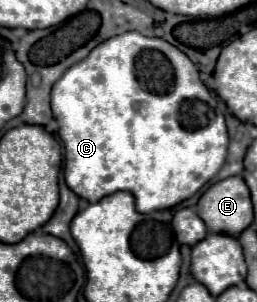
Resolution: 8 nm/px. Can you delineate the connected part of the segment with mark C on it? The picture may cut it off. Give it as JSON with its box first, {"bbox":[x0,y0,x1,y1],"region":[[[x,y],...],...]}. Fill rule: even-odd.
{"bbox":[51,31,229,213],"region":[[[127,31],[123,35],[111,37],[109,41],[103,41],[101,45],[97,45],[97,49],[93,49],[93,53],[89,53],[89,57],[85,57],[85,61],[79,61],[77,65],[69,67],[63,73],[63,77],[57,81],[57,85],[53,85],[51,109],[53,109],[53,117],[59,123],[57,134],[65,145],[65,171],[63,171],[65,181],[67,181],[69,189],[73,189],[79,197],[83,197],[91,203],[97,203],[99,199],[103,199],[115,191],[129,191],[137,201],[139,213],[151,213],[157,209],[171,209],[175,205],[179,205],[181,201],[193,197],[203,185],[207,185],[219,173],[219,169],[223,167],[225,157],[227,157],[229,135],[227,135],[225,119],[223,119],[223,115],[219,115],[211,107],[211,93],[203,85],[203,81],[199,79],[197,65],[183,51],[179,51],[175,45],[171,45],[163,39],[157,39],[157,37],[145,37],[137,31]]]}

